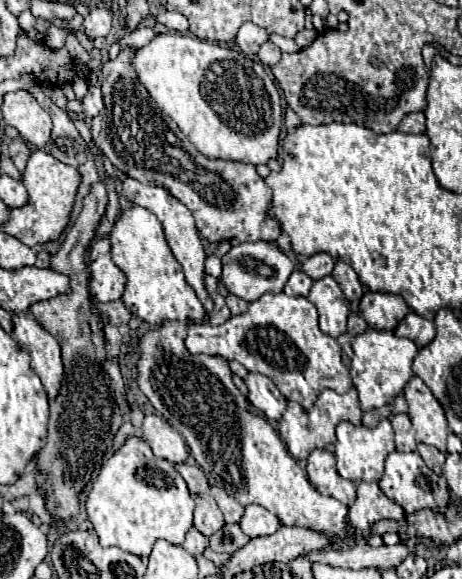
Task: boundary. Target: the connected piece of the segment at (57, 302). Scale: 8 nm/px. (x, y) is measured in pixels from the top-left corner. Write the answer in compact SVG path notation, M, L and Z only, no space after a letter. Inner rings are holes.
M103 182L93 184L91 194L83 202L83 212L79 214L73 228L57 254L51 256L51 268L65 272L71 278L71 294L49 298L33 304L29 310L39 320L39 324L57 338L61 344L61 358L65 366L65 376L59 394L49 402L49 434L45 448L37 458L37 486L45 494L45 508L53 518L55 526L63 526L79 514L79 494L91 480L95 466L101 464L105 452L113 446L115 432L123 422L121 408L115 402L115 392L111 390L109 374L97 360L95 346L91 340L91 300L89 300L89 274L85 270L83 254L95 236L95 228L103 218L107 208L107 190Z

